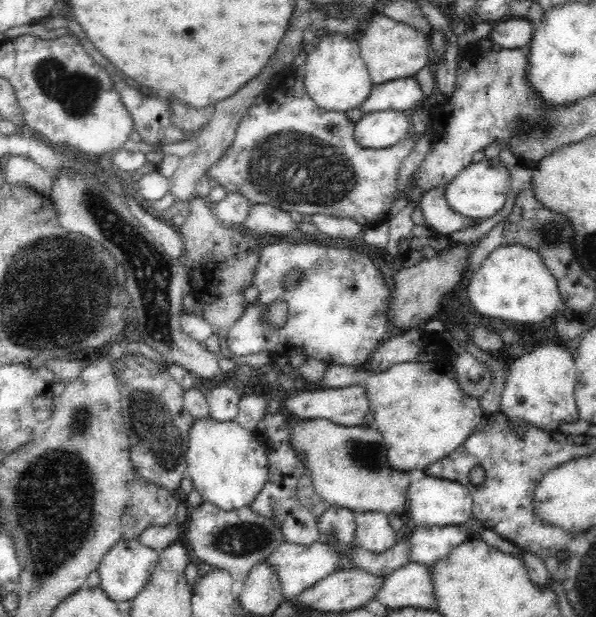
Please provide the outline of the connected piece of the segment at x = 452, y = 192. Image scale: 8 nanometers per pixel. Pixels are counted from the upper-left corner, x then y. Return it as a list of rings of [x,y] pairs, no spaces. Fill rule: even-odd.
[[[484,158],[479,162],[470,162],[464,170],[456,174],[444,189],[446,201],[450,208],[454,209],[457,214],[466,216],[470,219],[481,221],[496,215],[498,210],[506,202],[506,192],[510,190],[510,173],[506,166],[498,158]]]

